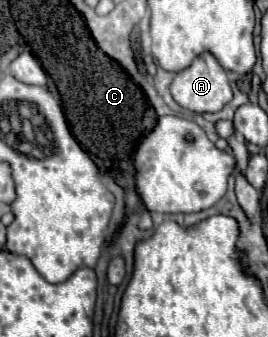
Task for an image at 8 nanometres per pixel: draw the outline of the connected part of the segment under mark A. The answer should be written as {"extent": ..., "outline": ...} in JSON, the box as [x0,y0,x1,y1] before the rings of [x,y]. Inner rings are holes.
{"extent":[172,51,232,113],"outline":[[[208,51],[198,55],[186,69],[174,75],[172,81],[172,97],[178,105],[184,109],[190,109],[194,113],[214,113],[220,111],[226,103],[232,101],[232,89],[226,75],[226,69],[216,61],[216,57]]]}

